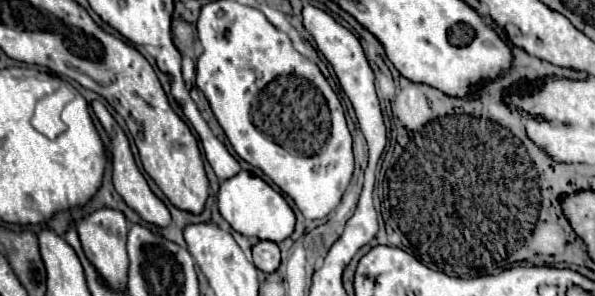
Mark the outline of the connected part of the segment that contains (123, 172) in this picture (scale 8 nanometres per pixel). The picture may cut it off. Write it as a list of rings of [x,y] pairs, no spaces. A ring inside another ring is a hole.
[[[92,101],[92,109],[94,109],[96,117],[100,119],[100,123],[104,125],[104,129],[108,131],[108,137],[112,139],[112,179],[114,179],[116,191],[118,191],[120,197],[126,201],[126,205],[128,205],[130,209],[134,209],[144,221],[148,221],[148,223],[152,223],[152,225],[158,225],[158,227],[168,227],[168,225],[172,223],[170,211],[168,211],[166,205],[150,191],[148,181],[142,177],[140,169],[136,167],[136,161],[134,161],[132,151],[130,151],[128,137],[124,135],[122,127],[116,123],[116,119],[108,113],[108,109],[106,109],[100,101]]]

